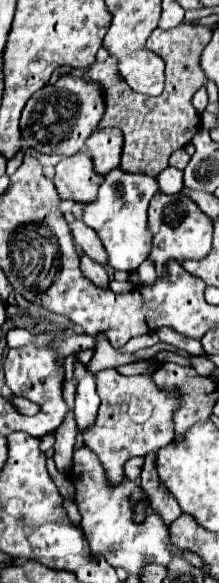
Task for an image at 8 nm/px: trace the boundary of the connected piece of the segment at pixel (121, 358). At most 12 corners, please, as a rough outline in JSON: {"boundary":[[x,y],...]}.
{"boundary":[[103,333],[95,335],[95,355],[87,363],[93,373],[133,363]]}

